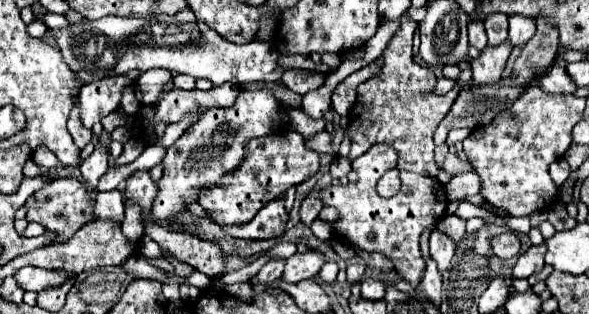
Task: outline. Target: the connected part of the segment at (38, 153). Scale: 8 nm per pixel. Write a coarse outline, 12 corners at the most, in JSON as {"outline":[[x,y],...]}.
{"outline":[[39,147],[32,156],[42,168],[63,166],[55,154]]}

